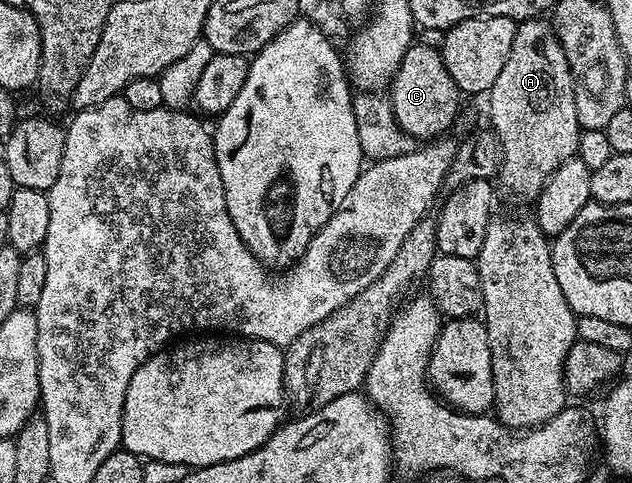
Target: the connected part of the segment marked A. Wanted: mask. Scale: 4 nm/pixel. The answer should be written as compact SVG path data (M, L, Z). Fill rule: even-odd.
M529 19L516 26L514 44L502 67L498 79L494 79L486 94L488 113L492 116L491 132L500 151L498 185L520 201L535 202L554 170L569 157L576 156L578 139L582 132L578 123L578 107L574 103L574 79L562 43L556 38L556 30L544 19Z

